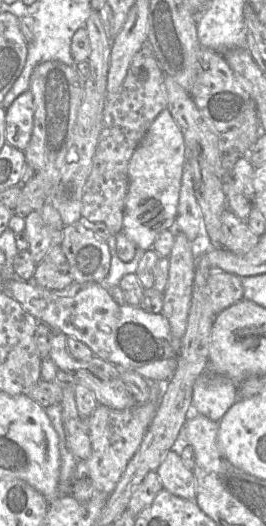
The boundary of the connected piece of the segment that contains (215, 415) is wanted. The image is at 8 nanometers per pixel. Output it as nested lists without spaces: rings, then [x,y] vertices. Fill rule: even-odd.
[[[208,367],[193,385],[191,407],[218,422],[238,399],[238,385]]]

